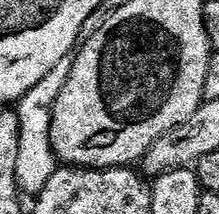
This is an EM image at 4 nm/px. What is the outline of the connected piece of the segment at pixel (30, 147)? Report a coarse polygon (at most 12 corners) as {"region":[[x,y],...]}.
{"region":[[64,60],[20,100],[21,190],[40,194],[58,170],[53,107],[69,79]]}

